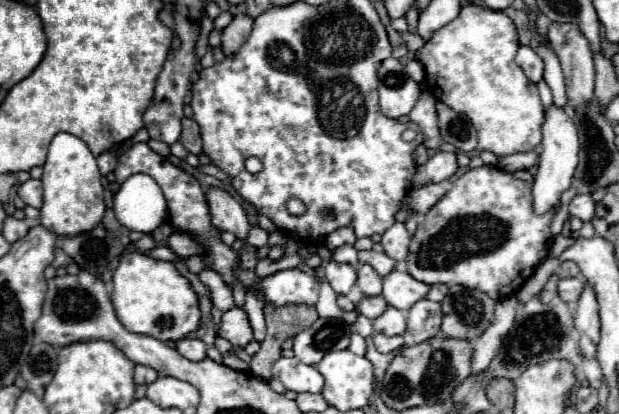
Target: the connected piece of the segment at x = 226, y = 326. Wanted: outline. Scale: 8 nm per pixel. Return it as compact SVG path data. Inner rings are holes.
M232 308L232 310L224 312L222 320L220 320L218 336L226 338L228 342L232 342L234 346L240 346L240 348L244 348L248 342L252 342L254 334L252 334L246 312L242 308Z

